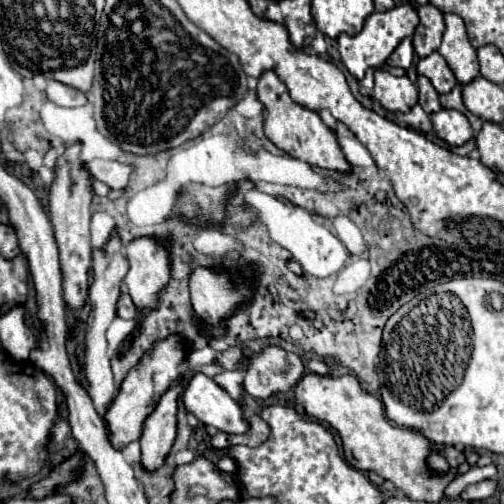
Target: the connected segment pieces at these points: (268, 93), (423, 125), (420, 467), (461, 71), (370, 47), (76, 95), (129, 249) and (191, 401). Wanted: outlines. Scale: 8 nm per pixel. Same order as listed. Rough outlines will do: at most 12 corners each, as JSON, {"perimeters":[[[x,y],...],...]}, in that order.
{"perimeters":[[[276,73],[258,79],[264,133],[290,157],[350,173],[318,113],[294,103]],[[420,105],[402,115],[408,127],[416,131],[432,129],[428,113]],[[306,373],[294,391],[338,431],[344,459],[438,503],[430,441],[390,421],[354,375]],[[446,13],[438,53],[458,83],[480,75],[464,21]],[[400,5],[366,17],[338,51],[350,75],[384,67],[418,27],[416,9]],[[48,81],[46,97],[62,107],[88,103],[84,91]],[[138,237],[124,247],[124,285],[138,309],[158,309],[170,279],[164,245]],[[204,373],[182,401],[202,425],[236,435],[248,429],[240,403]]]}

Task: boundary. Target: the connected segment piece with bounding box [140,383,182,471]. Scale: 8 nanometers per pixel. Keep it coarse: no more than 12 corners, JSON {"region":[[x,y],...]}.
{"region":[[172,385],[144,421],[142,465],[158,469],[176,437],[182,385]]}

